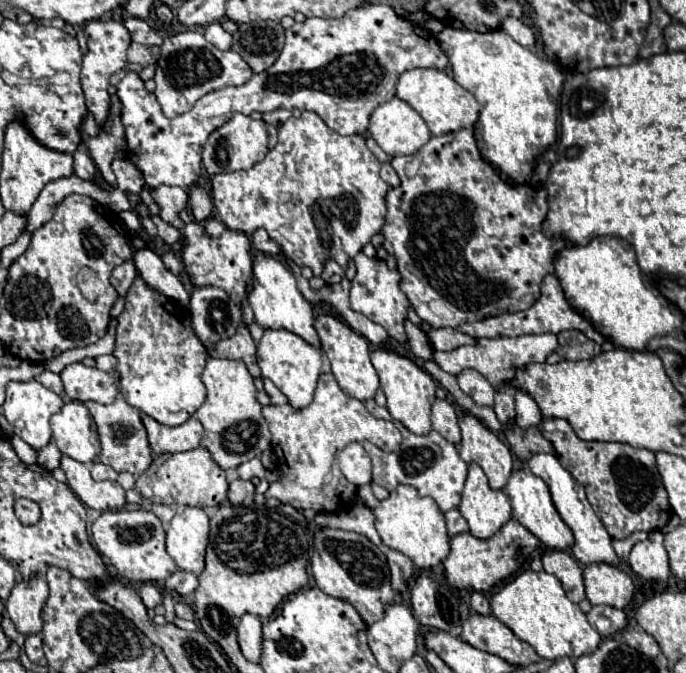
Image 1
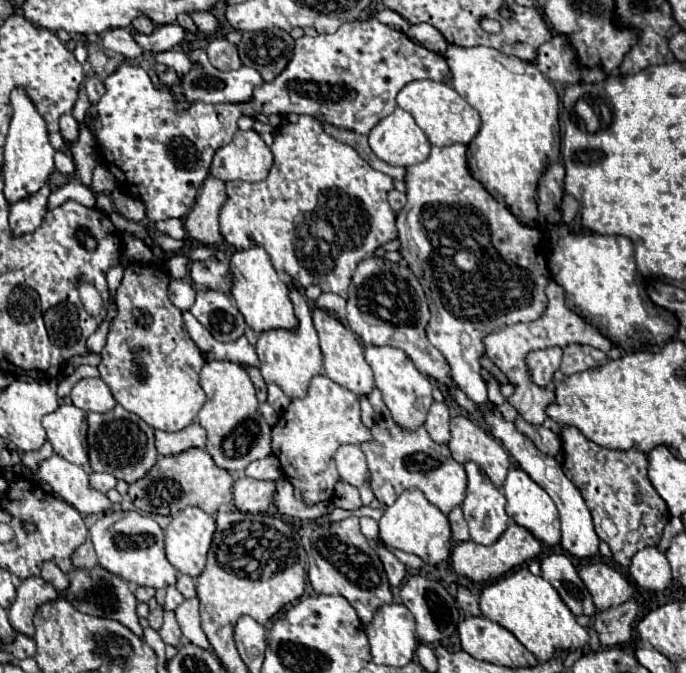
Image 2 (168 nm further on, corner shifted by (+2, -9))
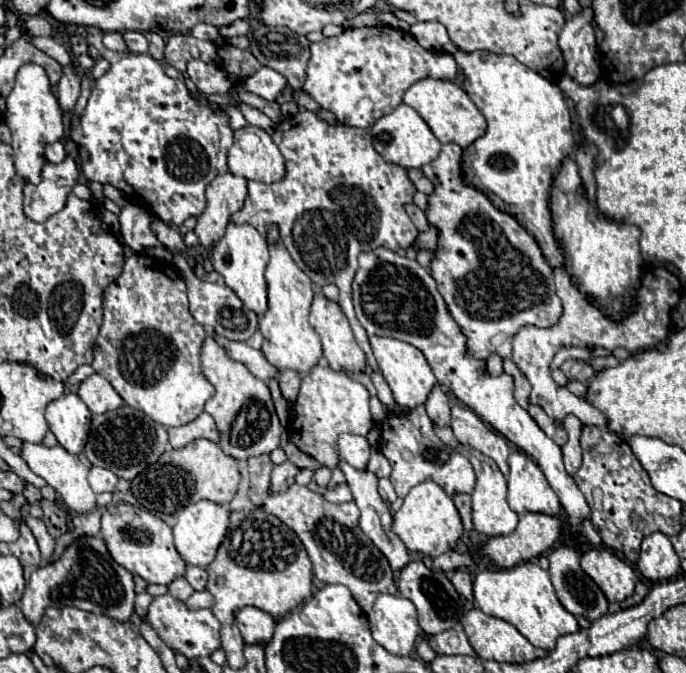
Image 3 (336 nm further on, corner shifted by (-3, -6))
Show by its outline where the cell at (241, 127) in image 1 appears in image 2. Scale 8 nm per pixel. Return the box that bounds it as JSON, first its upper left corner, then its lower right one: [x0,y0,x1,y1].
[211,130,273,182]

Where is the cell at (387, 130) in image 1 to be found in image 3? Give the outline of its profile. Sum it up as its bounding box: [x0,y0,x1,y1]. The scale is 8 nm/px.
[372,103,440,169]

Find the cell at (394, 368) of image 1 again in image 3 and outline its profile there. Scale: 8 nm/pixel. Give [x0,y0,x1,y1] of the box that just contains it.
[370,337,436,409]

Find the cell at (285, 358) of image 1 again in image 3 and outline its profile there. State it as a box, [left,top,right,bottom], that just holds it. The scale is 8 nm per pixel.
[260,227,322,377]

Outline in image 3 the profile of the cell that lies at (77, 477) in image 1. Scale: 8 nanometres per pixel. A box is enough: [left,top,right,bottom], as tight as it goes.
[20,443,96,513]

